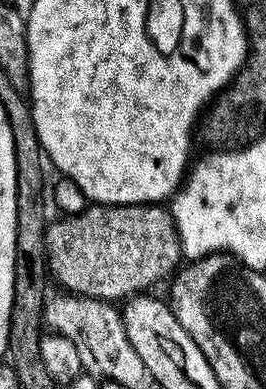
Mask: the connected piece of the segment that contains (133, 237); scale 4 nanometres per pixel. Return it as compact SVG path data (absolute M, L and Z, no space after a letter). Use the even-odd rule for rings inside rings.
M166 205L87 207L72 218L52 221L47 228L47 269L64 291L115 304L150 291L162 278L176 273L184 252L175 218Z

